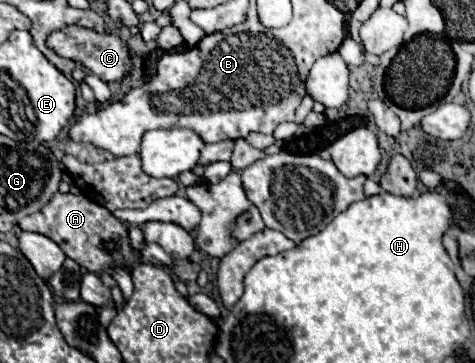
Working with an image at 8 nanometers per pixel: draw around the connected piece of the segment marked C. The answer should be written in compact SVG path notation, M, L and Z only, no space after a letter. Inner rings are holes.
M69 24L69 28L59 28L47 36L47 46L61 58L69 58L73 62L83 64L91 70L99 80L111 84L119 82L133 72L133 54L131 48L121 40L117 32L93 32L91 28L81 28L77 24Z

